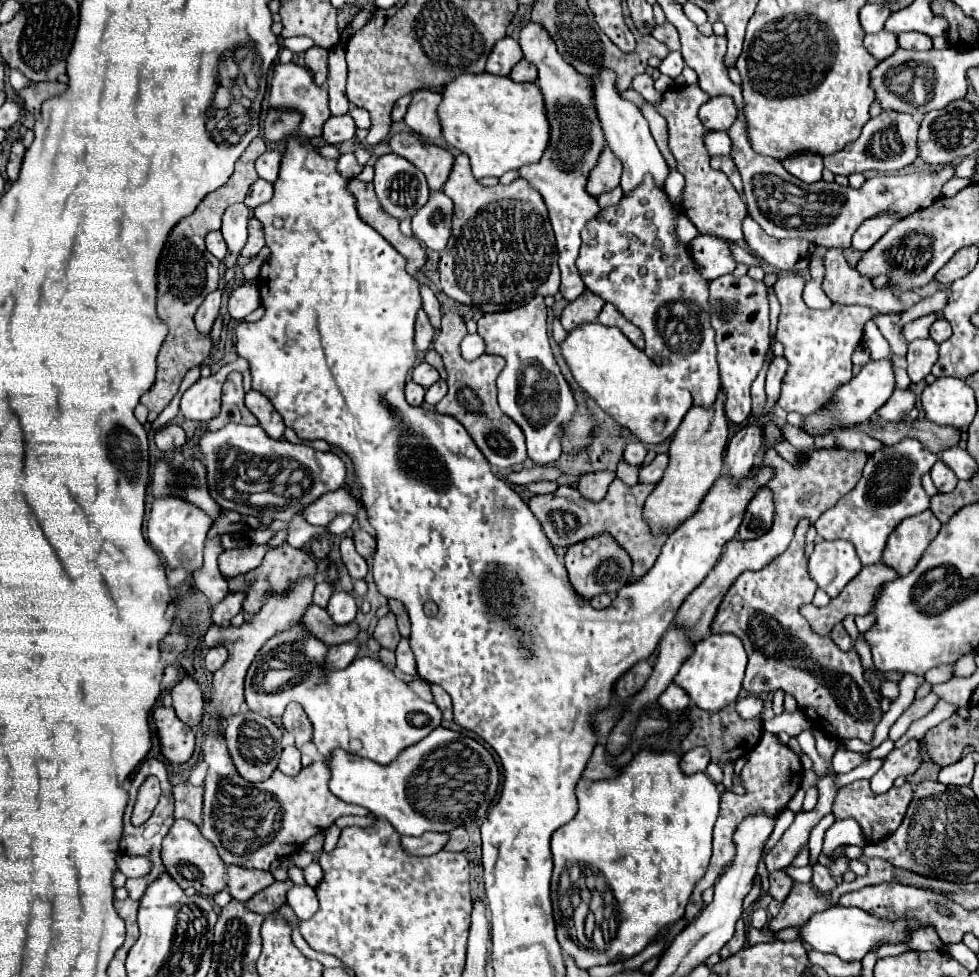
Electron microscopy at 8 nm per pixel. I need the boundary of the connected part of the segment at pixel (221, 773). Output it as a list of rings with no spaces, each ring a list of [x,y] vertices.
[[[217,719],[211,727],[211,749],[205,753],[209,765],[205,779],[205,805],[203,805],[203,827],[201,833],[209,839],[219,857],[227,865],[241,865],[247,869],[269,871],[271,863],[289,855],[291,849],[301,847],[309,837],[321,833],[335,819],[343,815],[367,817],[365,807],[349,805],[329,793],[329,769],[325,761],[317,761],[303,769],[297,777],[283,775],[279,769],[267,781],[249,783],[245,781],[231,761],[225,747],[223,723]]]

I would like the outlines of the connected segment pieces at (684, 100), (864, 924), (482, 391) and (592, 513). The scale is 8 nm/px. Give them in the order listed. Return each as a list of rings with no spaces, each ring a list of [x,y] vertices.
[[[687,85],[687,87],[671,87],[663,93],[663,101],[655,107],[659,115],[667,119],[669,125],[669,149],[677,161],[677,171],[685,177],[683,187],[683,213],[689,217],[691,223],[701,233],[713,233],[727,241],[741,241],[743,229],[741,223],[747,215],[747,207],[741,201],[735,187],[729,183],[729,179],[721,173],[711,169],[709,165],[709,153],[703,145],[703,135],[707,129],[697,117],[699,107],[709,101],[709,95],[701,91],[699,85]]]
[[[841,905],[815,913],[807,923],[799,927],[799,937],[801,941],[809,943],[811,949],[821,953],[835,953],[845,961],[861,961],[869,953],[869,949],[879,941],[887,941],[889,945],[909,945],[913,951],[933,951],[943,947],[937,933],[931,927],[921,927],[917,921],[899,919],[895,923],[889,923],[857,907],[841,907]]]
[[[455,313],[443,315],[443,329],[433,341],[433,349],[445,361],[445,369],[449,373],[449,379],[447,379],[449,393],[435,405],[435,409],[441,415],[455,417],[467,429],[475,445],[481,449],[481,453],[495,469],[509,469],[527,459],[527,449],[525,449],[525,437],[521,427],[517,427],[517,423],[513,423],[513,419],[509,419],[497,405],[495,379],[501,373],[505,359],[501,359],[499,355],[485,353],[475,361],[465,361],[459,351],[459,343],[465,335],[467,335],[467,327],[463,317]]]
[[[615,479],[609,485],[605,499],[593,503],[593,501],[585,499],[583,495],[579,495],[577,487],[561,485],[551,495],[535,495],[529,503],[529,509],[533,511],[533,515],[541,523],[547,539],[555,547],[571,547],[577,541],[585,541],[589,537],[609,533],[617,541],[617,545],[629,553],[629,557],[633,561],[631,581],[635,581],[653,567],[663,543],[667,541],[665,533],[653,535],[649,525],[643,519],[643,505],[653,489],[655,489],[653,483],[637,483],[637,485],[629,487],[621,479]]]

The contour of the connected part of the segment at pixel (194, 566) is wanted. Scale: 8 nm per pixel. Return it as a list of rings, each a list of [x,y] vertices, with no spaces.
[[[167,495],[153,501],[153,509],[147,523],[147,537],[153,549],[165,559],[165,563],[171,569],[181,567],[193,573],[203,565],[203,545],[211,525],[213,525],[213,519],[205,515],[205,511],[201,511],[199,507],[193,507],[193,503],[185,503],[185,499]]]

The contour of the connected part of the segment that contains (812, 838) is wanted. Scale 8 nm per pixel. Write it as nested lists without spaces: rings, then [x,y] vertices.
[[[833,813],[823,817],[821,821],[812,829],[809,836],[809,856],[813,864],[817,863],[817,858],[822,851],[825,832],[836,821]]]

